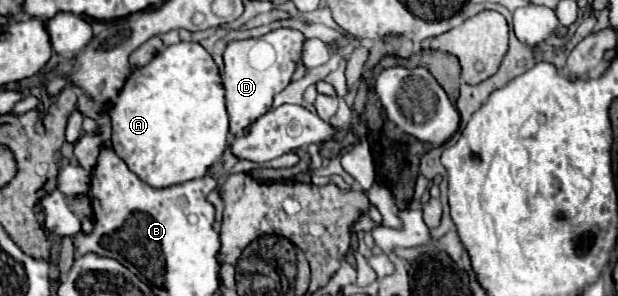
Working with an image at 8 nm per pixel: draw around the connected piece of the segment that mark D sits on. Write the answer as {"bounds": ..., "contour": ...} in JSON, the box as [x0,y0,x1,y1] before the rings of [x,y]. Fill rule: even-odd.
{"bounds":[224,28,304,136],"contour":[[[278,28],[262,38],[238,40],[228,44],[224,52],[224,88],[226,88],[226,108],[230,116],[230,134],[238,136],[246,132],[262,114],[272,108],[274,94],[282,92],[290,82],[296,66],[302,60],[304,34],[290,28]]]}

